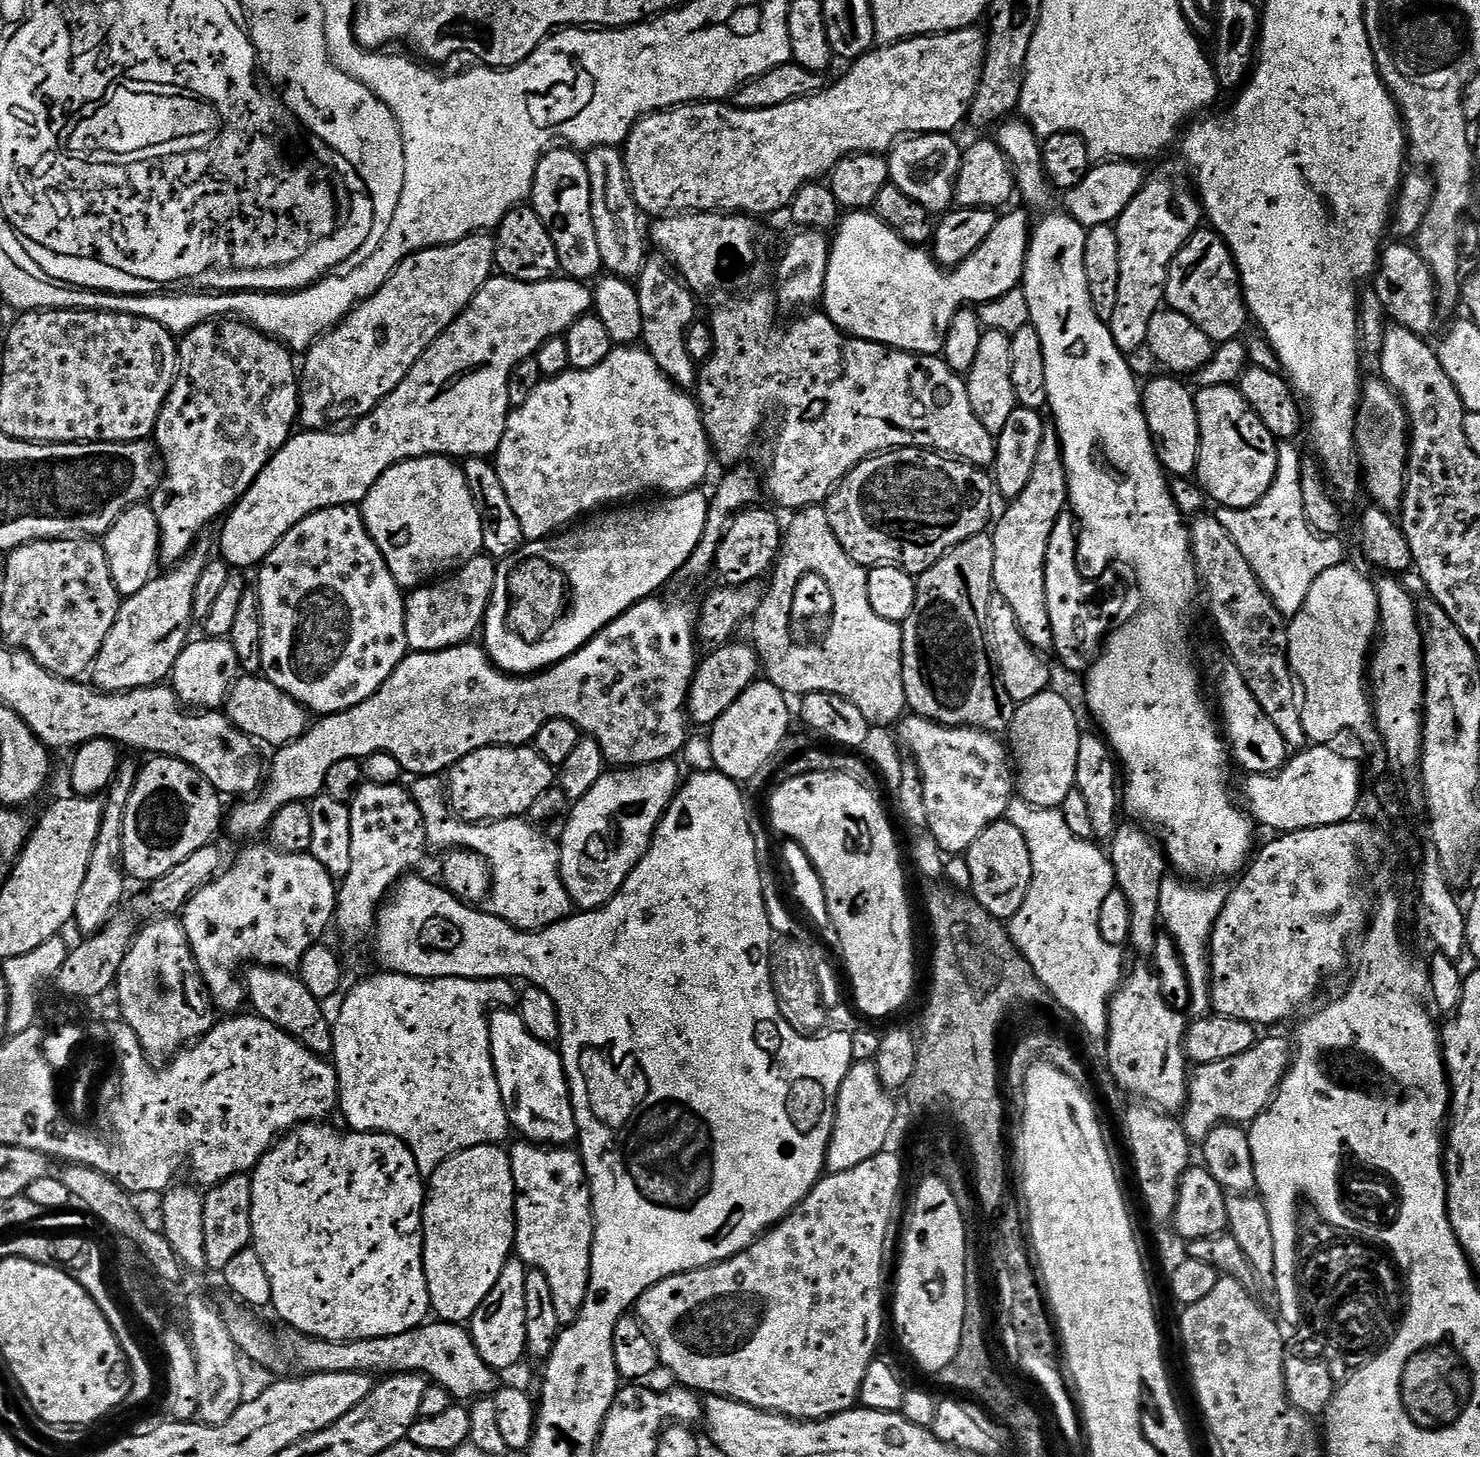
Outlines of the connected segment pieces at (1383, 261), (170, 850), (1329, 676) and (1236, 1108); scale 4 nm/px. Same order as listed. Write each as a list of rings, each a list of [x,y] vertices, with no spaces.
[[[1396,242],[1383,249],[1374,273],[1374,287],[1382,302],[1387,319],[1393,324],[1401,324],[1406,330],[1428,338],[1436,328],[1436,279],[1432,277],[1430,266],[1420,257],[1415,247],[1408,242]]]
[[[153,755],[149,760],[145,768],[137,771],[130,802],[126,802],[122,834],[122,867],[131,879],[133,876],[143,882],[170,874],[194,850],[213,843],[226,816],[226,808],[220,805],[221,793],[198,770],[172,756]]]
[[[1345,562],[1326,570],[1326,574],[1318,574],[1314,578],[1314,586],[1310,586],[1310,594],[1306,594],[1306,602],[1302,610],[1298,610],[1296,616],[1291,617],[1288,624],[1288,664],[1292,667],[1292,675],[1298,681],[1299,691],[1302,693],[1302,703],[1300,706],[1300,717],[1302,718],[1302,730],[1306,730],[1306,738],[1312,744],[1328,744],[1335,736],[1340,736],[1343,732],[1353,732],[1360,736],[1360,740],[1373,752],[1372,772],[1376,776],[1384,776],[1390,769],[1390,761],[1387,752],[1384,750],[1384,742],[1380,738],[1380,731],[1376,728],[1374,719],[1374,701],[1370,695],[1370,653],[1374,648],[1374,641],[1378,636],[1380,626],[1380,600],[1376,597],[1375,583],[1367,580],[1356,568],[1351,568],[1351,563]]]
[[[1280,1036],[1257,1039],[1246,1054],[1237,1054],[1235,1058],[1195,1065],[1188,1078],[1188,1099],[1182,1109],[1182,1123],[1189,1141],[1203,1142],[1222,1122],[1244,1126],[1255,1120],[1271,1104],[1289,1067],[1288,1044]]]

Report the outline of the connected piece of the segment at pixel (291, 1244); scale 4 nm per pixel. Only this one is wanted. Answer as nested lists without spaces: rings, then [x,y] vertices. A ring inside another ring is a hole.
[[[313,1122],[313,1123],[311,1123],[311,1124],[301,1124],[301,1125],[299,1125],[299,1126],[297,1126],[297,1127],[295,1127],[295,1128],[293,1128],[293,1129],[292,1129],[292,1131],[291,1131],[291,1132],[289,1132],[289,1133],[287,1133],[287,1135],[285,1135],[285,1136],[284,1136],[284,1137],[283,1137],[283,1138],[280,1138],[280,1139],[277,1139],[277,1141],[276,1141],[276,1143],[275,1143],[275,1144],[273,1144],[273,1146],[272,1146],[272,1148],[271,1148],[271,1149],[269,1149],[269,1151],[268,1151],[268,1152],[267,1152],[267,1154],[266,1154],[266,1155],[265,1155],[265,1156],[264,1156],[264,1157],[263,1157],[263,1158],[262,1158],[262,1159],[261,1159],[261,1160],[259,1160],[259,1161],[258,1161],[258,1163],[256,1163],[256,1167],[255,1167],[255,1169],[254,1169],[254,1171],[253,1171],[253,1172],[252,1172],[252,1173],[251,1173],[251,1178],[252,1178],[252,1243],[251,1243],[251,1247],[253,1247],[253,1248],[255,1248],[255,1250],[256,1250],[256,1253],[257,1253],[257,1254],[258,1254],[258,1258],[262,1258],[262,1266],[266,1266],[266,1275],[267,1275],[267,1277],[269,1277],[269,1278],[270,1278],[270,1290],[271,1290],[271,1291],[272,1291],[272,1303],[271,1303],[271,1307],[272,1307],[272,1308],[273,1308],[273,1309],[275,1309],[275,1308],[276,1308],[276,1312],[277,1312],[277,1314],[278,1314],[278,1315],[280,1315],[280,1316],[281,1316],[281,1318],[282,1318],[282,1319],[284,1319],[284,1320],[285,1320],[285,1322],[286,1322],[286,1323],[288,1323],[288,1324],[289,1324],[289,1326],[290,1326],[290,1327],[292,1327],[292,1328],[296,1328],[296,1329],[292,1329],[292,1330],[295,1330],[295,1331],[296,1331],[296,1332],[297,1332],[297,1333],[300,1333],[300,1334],[303,1334],[303,1335],[306,1335],[306,1336],[313,1336],[313,1337],[314,1337],[314,1338],[322,1338],[322,1339],[323,1339],[323,1340],[333,1340],[333,1341],[334,1341],[334,1342],[346,1342],[346,1341],[347,1341],[347,1340],[361,1340],[361,1339],[362,1339],[362,1338],[382,1338],[382,1337],[383,1337],[383,1336],[397,1336],[397,1335],[398,1335],[398,1334],[406,1334],[406,1333],[407,1333],[407,1332],[409,1332],[409,1331],[410,1331],[410,1329],[411,1329],[411,1328],[418,1328],[418,1327],[421,1327],[421,1325],[423,1325],[423,1324],[424,1324],[424,1323],[425,1323],[425,1321],[427,1321],[427,1320],[428,1320],[428,1319],[429,1319],[429,1316],[430,1316],[430,1305],[431,1305],[431,1296],[430,1296],[430,1294],[429,1294],[429,1293],[428,1293],[428,1288],[427,1288],[427,1278],[426,1278],[426,1274],[425,1274],[425,1273],[424,1273],[424,1264],[423,1264],[423,1254],[424,1254],[424,1232],[423,1232],[423,1230],[422,1230],[422,1226],[423,1226],[423,1212],[424,1212],[424,1202],[425,1202],[425,1195],[426,1195],[426,1180],[425,1180],[425,1177],[423,1177],[423,1176],[421,1176],[421,1175],[420,1175],[420,1171],[419,1171],[419,1170],[418,1170],[418,1162],[417,1162],[417,1161],[416,1161],[416,1159],[415,1159],[415,1158],[414,1158],[414,1154],[413,1154],[413,1153],[412,1153],[412,1152],[411,1152],[411,1150],[409,1150],[409,1148],[408,1148],[408,1147],[406,1147],[406,1146],[405,1146],[405,1144],[403,1144],[403,1142],[401,1142],[401,1141],[400,1141],[400,1140],[399,1140],[399,1139],[398,1139],[398,1138],[394,1138],[394,1137],[393,1137],[393,1136],[388,1136],[388,1135],[387,1135],[387,1134],[386,1134],[386,1133],[385,1133],[385,1132],[353,1132],[353,1131],[351,1131],[351,1130],[343,1130],[343,1131],[344,1131],[344,1132],[339,1132],[339,1130],[338,1130],[338,1129],[336,1129],[336,1128],[324,1128],[324,1127],[328,1127],[328,1126],[321,1126],[321,1125],[320,1125],[320,1124],[319,1124],[319,1123],[316,1123],[316,1122]]]

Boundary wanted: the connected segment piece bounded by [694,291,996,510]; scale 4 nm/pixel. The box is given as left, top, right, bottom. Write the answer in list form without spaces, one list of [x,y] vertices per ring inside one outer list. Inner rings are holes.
[[[752,292],[749,296],[732,296],[721,304],[712,308],[712,320],[710,319],[710,339],[712,342],[712,356],[699,369],[698,383],[694,389],[698,397],[698,403],[704,417],[704,428],[708,432],[711,447],[714,449],[714,456],[721,460],[725,469],[731,470],[741,463],[740,460],[752,448],[756,440],[756,431],[764,424],[764,408],[768,412],[784,412],[784,421],[780,424],[780,433],[776,436],[776,449],[772,452],[772,469],[766,472],[766,492],[772,495],[776,504],[784,508],[799,510],[801,508],[814,508],[823,505],[837,484],[850,474],[863,460],[869,456],[881,452],[890,452],[894,448],[923,448],[939,452],[943,455],[958,460],[966,460],[970,464],[985,470],[991,469],[996,462],[996,436],[982,422],[978,422],[978,414],[974,414],[974,406],[970,406],[970,394],[968,385],[963,375],[957,374],[947,362],[940,356],[920,356],[917,352],[903,352],[897,348],[887,348],[885,344],[875,344],[869,340],[858,340],[849,338],[840,329],[834,326],[834,322],[823,311],[812,310],[801,320],[793,322],[789,328],[776,328],[776,312],[778,305],[775,295],[768,292]]]

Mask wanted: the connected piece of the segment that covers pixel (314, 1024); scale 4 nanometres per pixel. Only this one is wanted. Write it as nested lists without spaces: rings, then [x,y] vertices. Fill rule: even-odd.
[[[252,966],[249,969],[248,973],[243,973],[242,983],[250,1008],[252,1004],[251,1011],[266,1022],[274,1022],[274,1026],[291,1034],[316,1055],[327,1057],[332,1051],[332,1025],[326,1022],[326,1014],[322,1014],[321,1000],[306,990],[299,975],[283,968]]]

